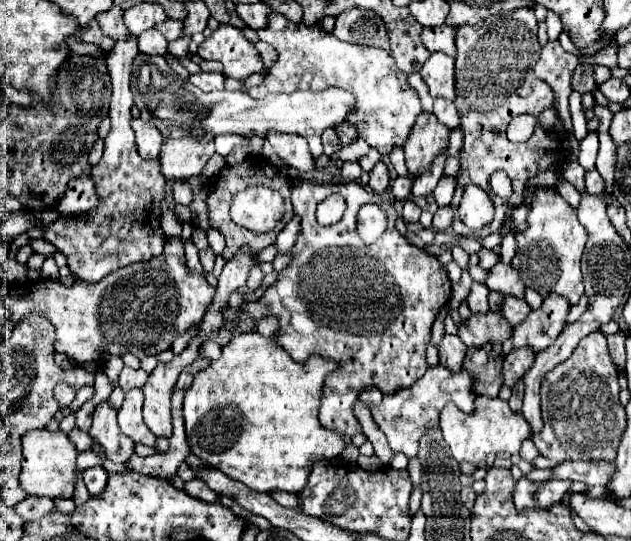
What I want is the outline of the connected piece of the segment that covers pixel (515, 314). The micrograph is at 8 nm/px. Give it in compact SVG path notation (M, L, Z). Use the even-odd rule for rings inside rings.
M507 296L503 302L503 308L501 308L501 314L505 316L505 320L511 326L521 324L529 316L529 312L531 312L531 308L527 306L527 302L523 298L515 298L515 296Z

